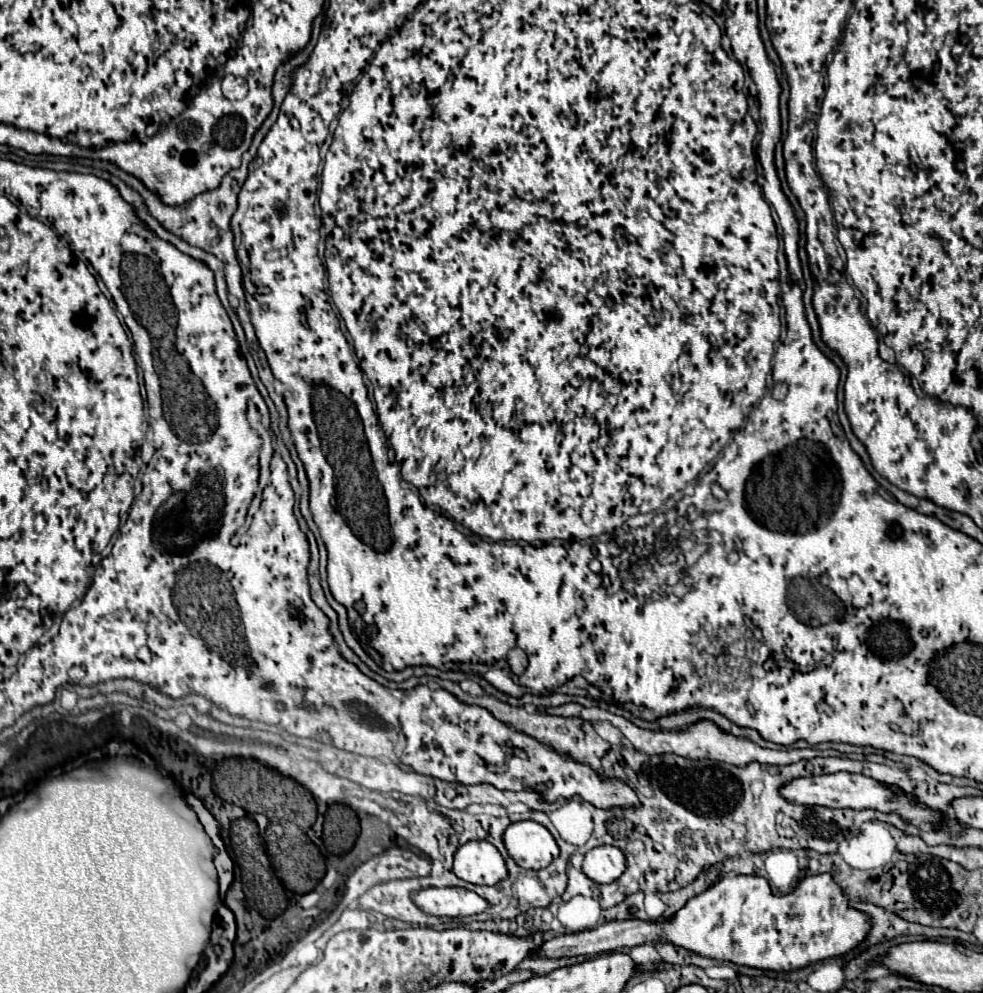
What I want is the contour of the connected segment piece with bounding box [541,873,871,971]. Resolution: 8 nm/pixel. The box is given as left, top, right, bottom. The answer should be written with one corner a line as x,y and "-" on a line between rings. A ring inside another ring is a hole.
829,873
807,875
789,893
775,895
767,879
757,875
725,875
701,895
689,899
671,917
641,921
609,921
595,929
579,933
563,933
543,943
541,955
597,955
619,947
635,947
641,943
669,941
697,955
729,961
735,965
757,967
763,971
797,971
815,965
821,959
841,957
859,947
871,931
871,917
851,907
843,889
-
723,919
721,927
715,927

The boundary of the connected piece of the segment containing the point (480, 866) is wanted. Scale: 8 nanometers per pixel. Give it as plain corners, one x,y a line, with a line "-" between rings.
467,841
455,853
453,873
475,885
495,885
507,877
507,867
491,843

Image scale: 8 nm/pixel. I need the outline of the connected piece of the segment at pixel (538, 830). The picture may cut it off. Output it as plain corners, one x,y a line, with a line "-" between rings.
537,821
511,823
503,833
503,843
509,857
523,869
543,869
559,855
553,835

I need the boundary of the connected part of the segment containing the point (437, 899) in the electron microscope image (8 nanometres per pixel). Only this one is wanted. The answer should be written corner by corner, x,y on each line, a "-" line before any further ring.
427,887
413,893
413,903
437,917
465,917
487,909
487,901
461,887

